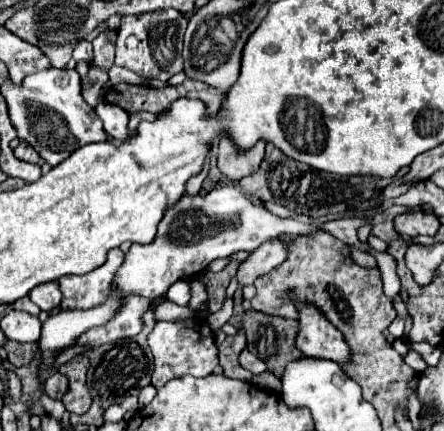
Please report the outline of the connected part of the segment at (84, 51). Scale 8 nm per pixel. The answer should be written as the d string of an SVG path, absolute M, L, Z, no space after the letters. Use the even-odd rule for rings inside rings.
M88 40L78 42L78 46L74 48L74 60L76 62L80 62L80 60L92 60L92 44Z

